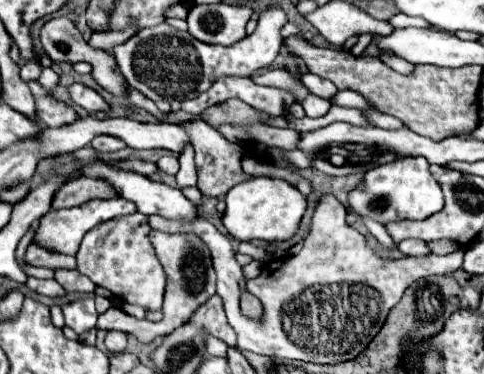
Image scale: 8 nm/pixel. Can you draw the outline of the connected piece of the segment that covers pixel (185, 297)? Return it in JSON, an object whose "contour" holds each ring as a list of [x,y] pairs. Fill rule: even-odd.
{"contour":[[[153,229],[149,233],[149,239],[167,273],[167,287],[175,289],[175,291],[169,291],[167,295],[167,315],[163,317],[163,321],[151,323],[147,319],[143,321],[133,319],[125,311],[111,307],[99,315],[95,329],[117,329],[117,331],[133,333],[139,341],[149,343],[155,337],[169,335],[173,329],[183,325],[203,303],[209,301],[209,297],[215,295],[215,269],[211,263],[211,253],[209,253],[209,247],[195,233],[163,233],[163,231]]]}

